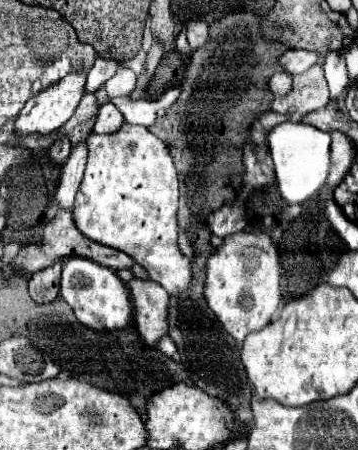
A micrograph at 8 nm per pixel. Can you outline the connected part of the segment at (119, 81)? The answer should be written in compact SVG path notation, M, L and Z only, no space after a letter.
M121 67L121 69L105 83L105 89L107 89L109 97L129 95L129 93L135 89L135 81L137 81L137 75L135 75L131 69Z

